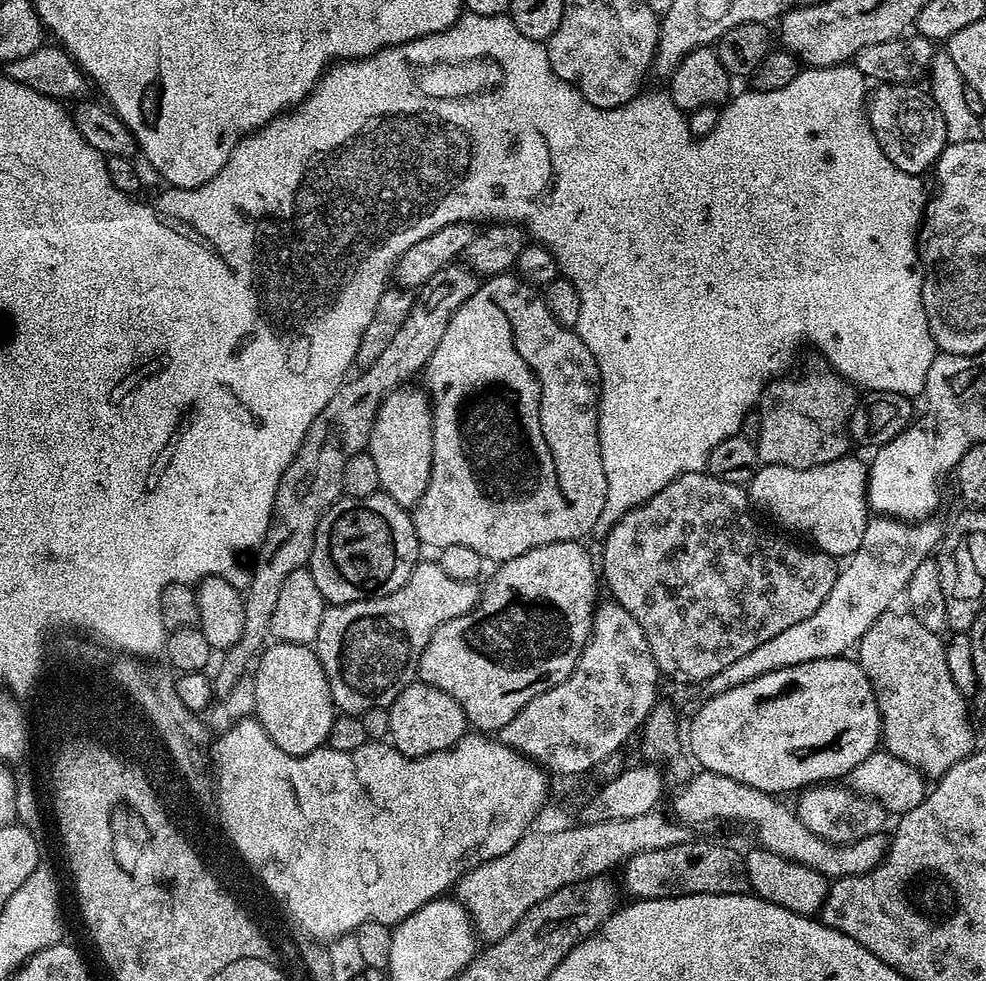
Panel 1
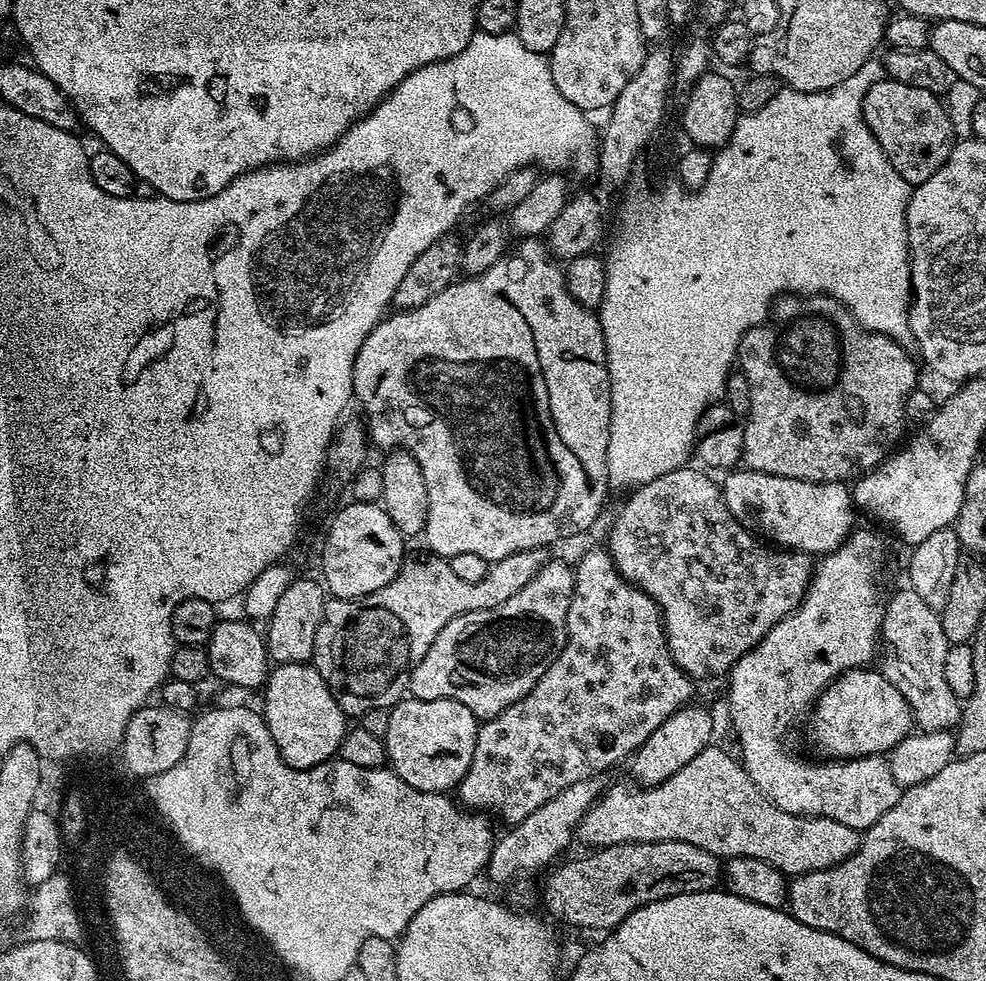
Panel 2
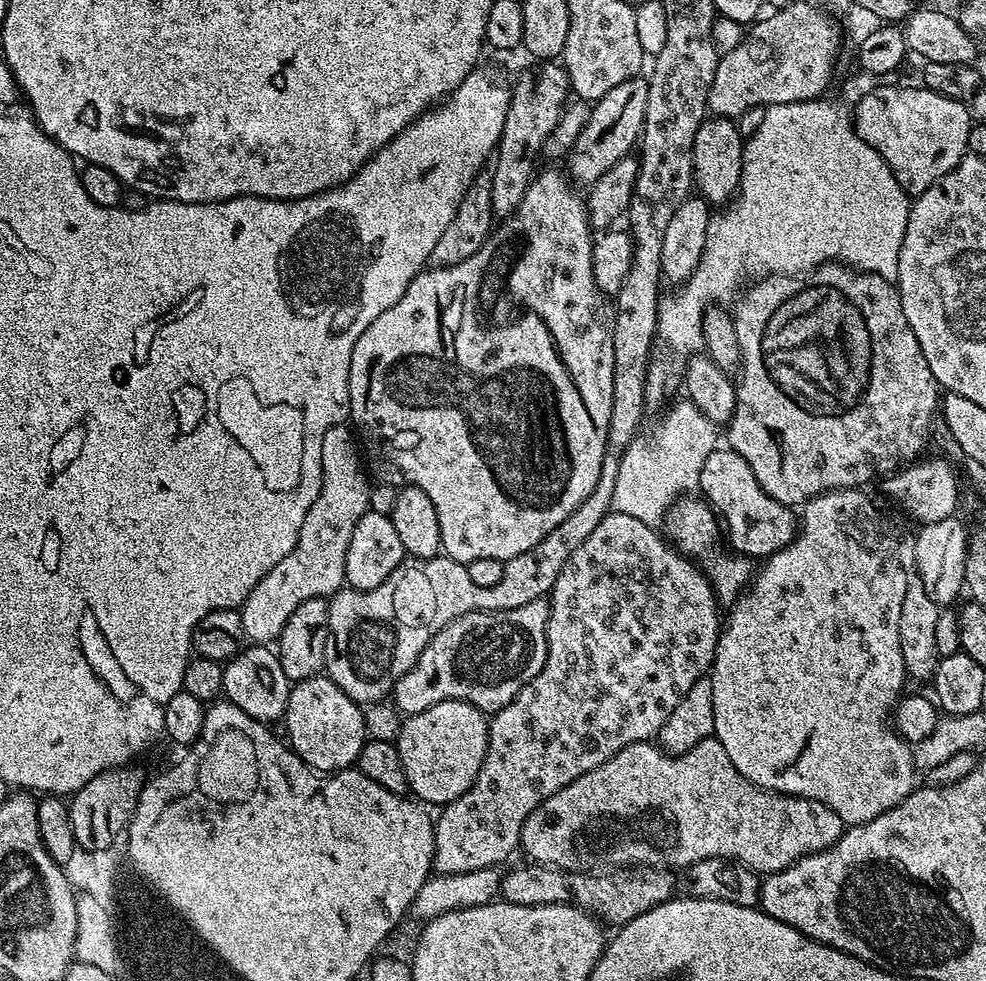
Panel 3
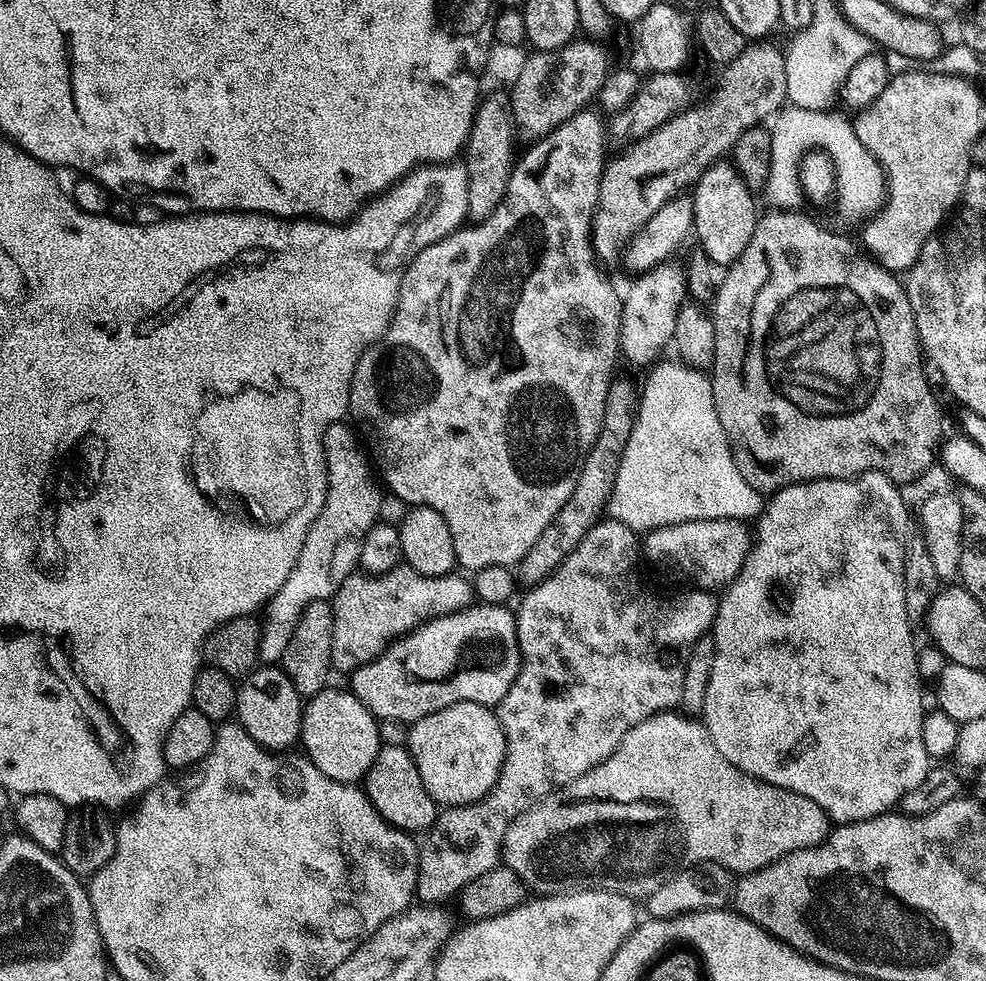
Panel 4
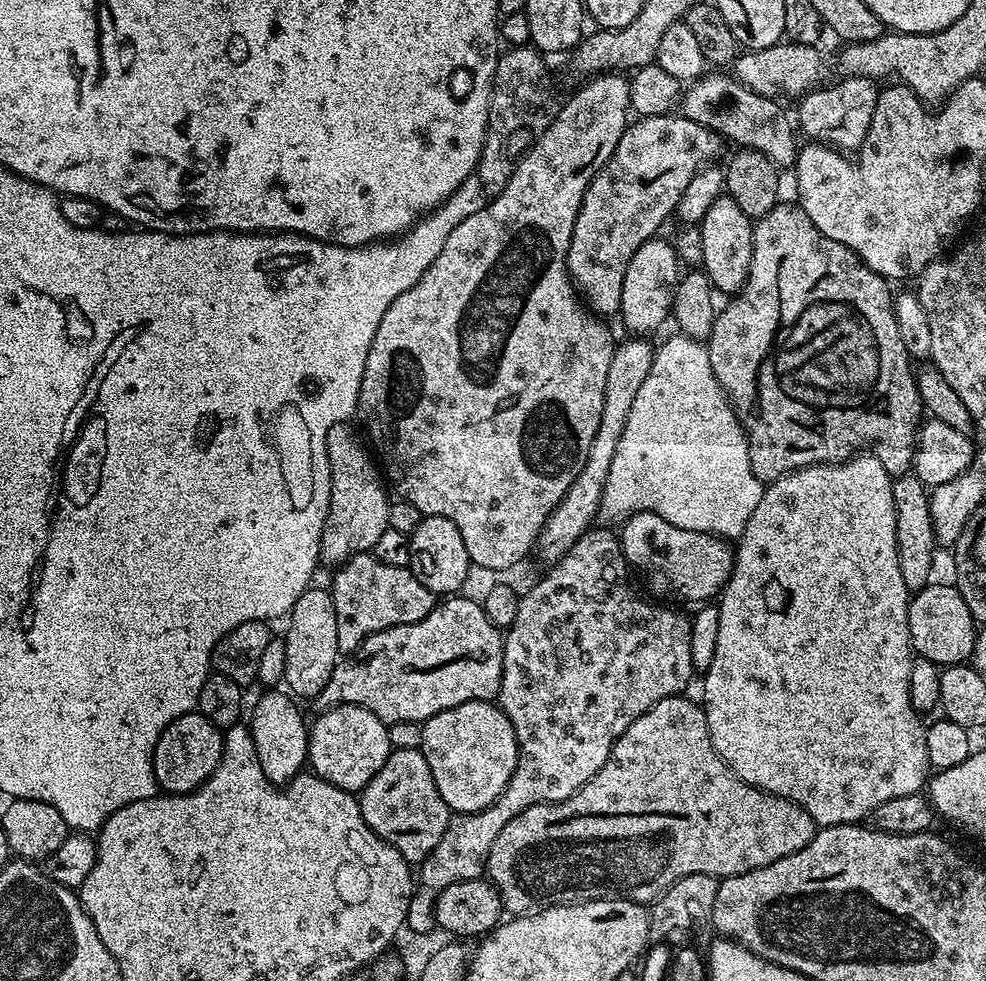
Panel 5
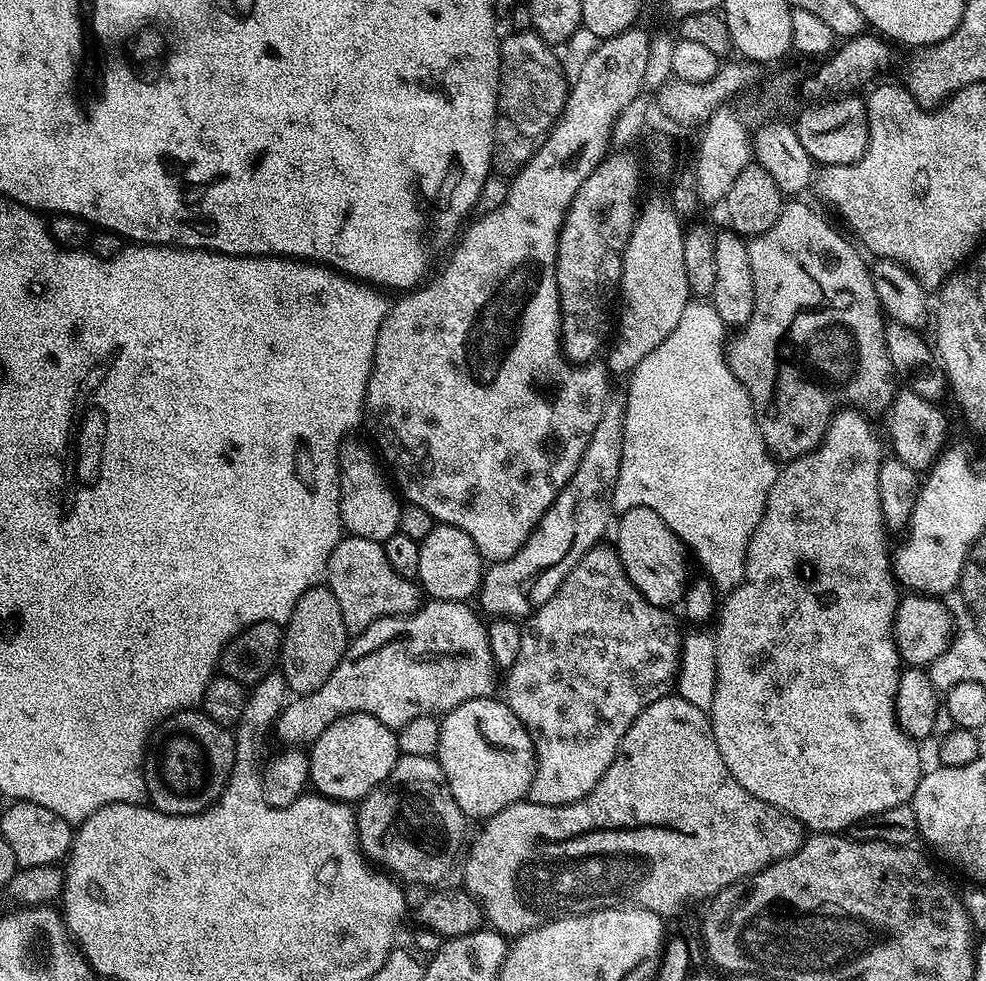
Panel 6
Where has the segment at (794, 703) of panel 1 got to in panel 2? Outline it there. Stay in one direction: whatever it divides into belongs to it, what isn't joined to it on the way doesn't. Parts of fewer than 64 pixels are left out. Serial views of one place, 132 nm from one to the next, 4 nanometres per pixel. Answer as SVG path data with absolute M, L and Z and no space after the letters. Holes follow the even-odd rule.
M868 666L851 668L849 672L837 676L816 700L810 715L812 715L812 744L824 758L850 760L857 756L887 754L894 746L898 746L898 742L902 742L902 738L911 736L914 731L912 711L906 698L902 698L902 694L894 690L894 686L879 670L873 670Z

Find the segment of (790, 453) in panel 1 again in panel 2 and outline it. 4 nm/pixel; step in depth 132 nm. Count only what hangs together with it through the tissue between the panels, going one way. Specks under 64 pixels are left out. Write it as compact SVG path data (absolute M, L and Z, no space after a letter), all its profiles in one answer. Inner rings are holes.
M784 294L773 303L770 322L757 324L742 338L738 353L738 368L749 380L750 412L743 421L744 425L744 458L743 463L751 471L778 474L782 478L798 478L806 482L852 482L872 471L891 456L894 449L901 443L900 435L904 432L906 423L905 404L912 390L917 387L916 364L913 353L904 349L899 340L891 340L878 332L868 332L860 327L853 318L851 311L839 304L833 296L801 296L799 294Z

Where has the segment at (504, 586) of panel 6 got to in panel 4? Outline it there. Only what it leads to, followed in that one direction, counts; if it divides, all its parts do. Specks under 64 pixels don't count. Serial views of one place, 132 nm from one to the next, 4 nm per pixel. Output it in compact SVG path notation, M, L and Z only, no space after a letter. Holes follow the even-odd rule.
M676 262L659 264L649 272L641 272L635 277L636 280L628 288L628 293L623 293L624 313L620 319L620 351L623 359L628 359L632 364L648 364L652 366L661 359L659 348L669 347L674 334L674 322L678 322L678 310L686 302L688 286L685 280L685 269Z

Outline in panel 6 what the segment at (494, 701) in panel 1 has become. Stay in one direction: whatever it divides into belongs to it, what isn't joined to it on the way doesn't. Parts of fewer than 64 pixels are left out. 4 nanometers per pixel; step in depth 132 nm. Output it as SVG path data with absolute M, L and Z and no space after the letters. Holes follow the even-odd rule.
M429 599L421 603L415 612L409 612L406 616L387 616L374 622L365 632L355 633L349 639L348 652L368 653L357 660L351 660L351 655L344 655L338 666L334 666L334 674L330 674L318 690L289 699L275 722L274 736L276 732L277 738L286 744L284 746L310 746L320 737L322 730L351 712L370 714L388 728L399 730L413 718L439 717L462 706L462 702L491 697L492 687L498 684L498 669L490 654L488 624L476 617L477 609L472 609L472 606L462 600Z

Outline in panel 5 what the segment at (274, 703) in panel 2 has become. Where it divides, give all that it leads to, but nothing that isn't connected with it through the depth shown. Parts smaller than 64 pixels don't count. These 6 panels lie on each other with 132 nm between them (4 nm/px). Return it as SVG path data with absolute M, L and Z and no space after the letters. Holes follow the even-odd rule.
M340 704L336 708L321 711L319 715L316 721L311 721L308 729L307 763L310 768L312 764L311 771L342 790L353 794L359 793L360 789L368 785L370 778L374 778L374 774L382 770L388 753L393 749L388 737L388 725L374 714L370 714L370 710L353 704Z

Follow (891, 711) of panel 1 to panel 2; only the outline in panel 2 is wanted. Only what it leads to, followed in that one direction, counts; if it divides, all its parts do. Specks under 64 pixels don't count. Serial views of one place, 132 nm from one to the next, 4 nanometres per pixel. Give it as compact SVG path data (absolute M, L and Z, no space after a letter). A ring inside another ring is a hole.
M911 586L887 597L884 623L880 626L878 670L906 698L912 719L925 732L955 729L960 721L961 700L946 683L946 654L950 645L942 634L940 613L926 606Z

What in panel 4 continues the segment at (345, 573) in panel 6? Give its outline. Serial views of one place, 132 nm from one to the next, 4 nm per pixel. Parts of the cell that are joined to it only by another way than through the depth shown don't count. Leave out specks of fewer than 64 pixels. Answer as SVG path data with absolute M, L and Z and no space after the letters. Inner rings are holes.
M401 566L381 576L351 574L346 577L330 599L334 614L333 669L351 674L363 664L377 660L395 640L407 636L426 621L472 607L472 585L465 577L463 580L456 575L427 576Z

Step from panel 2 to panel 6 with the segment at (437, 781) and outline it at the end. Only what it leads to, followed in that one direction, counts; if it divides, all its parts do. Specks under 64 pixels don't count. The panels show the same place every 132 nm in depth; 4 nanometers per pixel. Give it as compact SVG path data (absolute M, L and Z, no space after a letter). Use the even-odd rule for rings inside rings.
M487 696L462 702L462 706L443 713L435 759L440 761L442 774L446 774L446 782L450 786L450 794L454 794L454 802L458 802L465 817L472 819L473 816L476 822L483 822L506 810L506 806L521 803L527 797L536 773L536 751L526 726L522 726L518 714L510 710L507 702Z

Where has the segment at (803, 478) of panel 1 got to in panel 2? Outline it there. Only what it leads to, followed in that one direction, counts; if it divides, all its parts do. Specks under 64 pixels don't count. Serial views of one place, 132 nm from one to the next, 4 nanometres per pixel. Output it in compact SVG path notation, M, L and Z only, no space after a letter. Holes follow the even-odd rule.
M732 470L722 480L724 501L743 528L760 538L773 536L777 545L793 552L827 554L840 547L853 531L854 501L849 485L806 482L751 470Z

